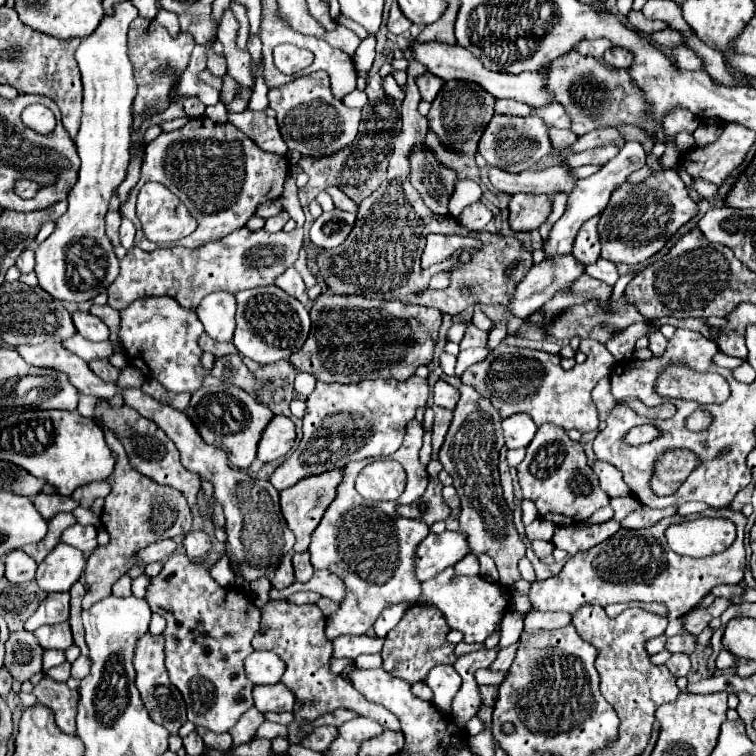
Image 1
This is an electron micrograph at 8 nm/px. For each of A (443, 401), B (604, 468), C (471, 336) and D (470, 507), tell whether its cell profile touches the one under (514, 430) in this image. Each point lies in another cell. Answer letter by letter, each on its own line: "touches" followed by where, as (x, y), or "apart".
A: apart
B: apart
C: apart
D: touches (503, 431)

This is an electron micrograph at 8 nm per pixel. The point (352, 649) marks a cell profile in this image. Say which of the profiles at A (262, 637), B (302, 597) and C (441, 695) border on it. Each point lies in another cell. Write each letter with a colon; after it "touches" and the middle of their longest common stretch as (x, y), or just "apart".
A: touches (333, 648)
B: apart
C: apart

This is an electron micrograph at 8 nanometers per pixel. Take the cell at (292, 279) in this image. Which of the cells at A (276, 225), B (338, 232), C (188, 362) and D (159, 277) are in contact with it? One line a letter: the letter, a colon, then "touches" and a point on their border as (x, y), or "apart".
A: apart
B: apart
C: apart
D: touches (281, 274)

